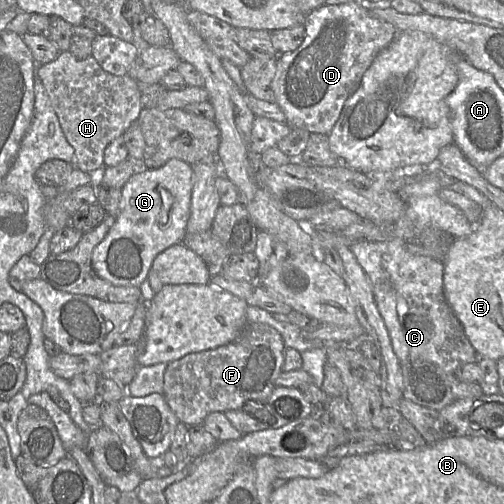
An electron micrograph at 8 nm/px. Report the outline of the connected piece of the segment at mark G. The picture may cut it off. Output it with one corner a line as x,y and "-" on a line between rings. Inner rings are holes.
170,159
155,169
138,168
122,187
116,222
92,253
95,273
113,285
139,288
156,256
182,243
191,214
192,187
192,167
182,160

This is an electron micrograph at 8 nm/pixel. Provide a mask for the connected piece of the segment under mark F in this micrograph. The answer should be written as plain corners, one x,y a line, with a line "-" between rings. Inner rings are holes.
247,322
233,342
168,363
162,395
180,422
188,428
202,425
212,412
241,410
247,401
267,400
283,372
285,350
282,336
273,327

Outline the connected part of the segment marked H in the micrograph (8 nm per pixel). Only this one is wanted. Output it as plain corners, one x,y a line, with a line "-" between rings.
70,51
60,52
58,57
44,65
37,65
37,74
47,91
52,107
59,119
61,128
75,151
75,169
93,175
103,171
104,151
117,137
137,121
143,109
141,86
128,74
116,76
102,69
94,57
78,59

